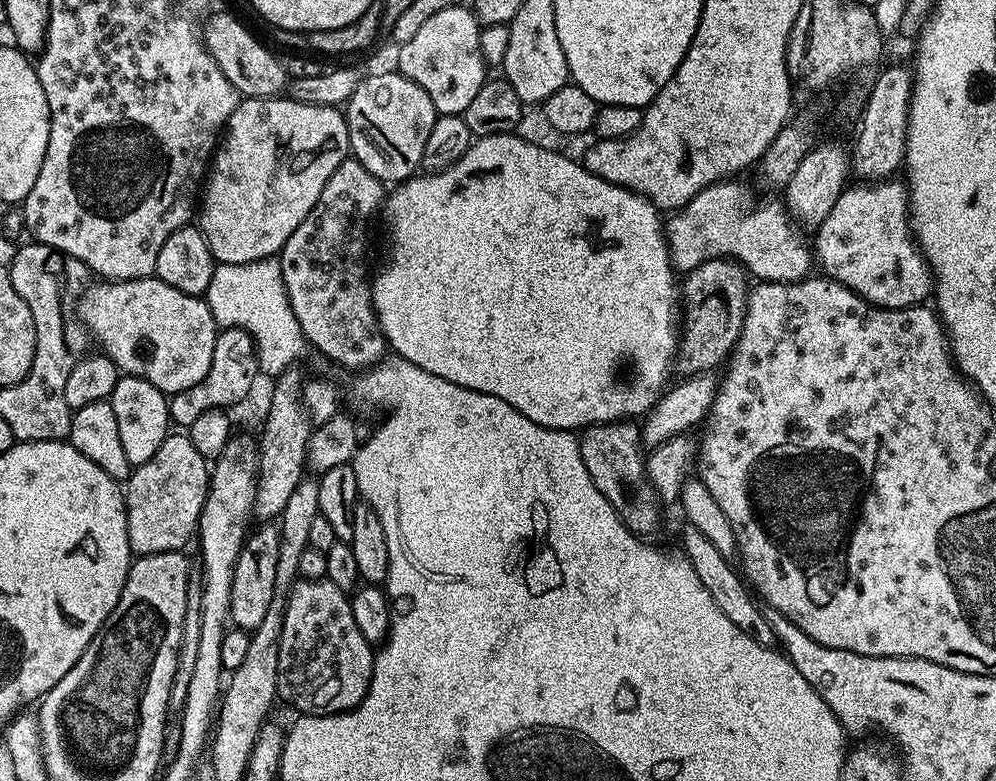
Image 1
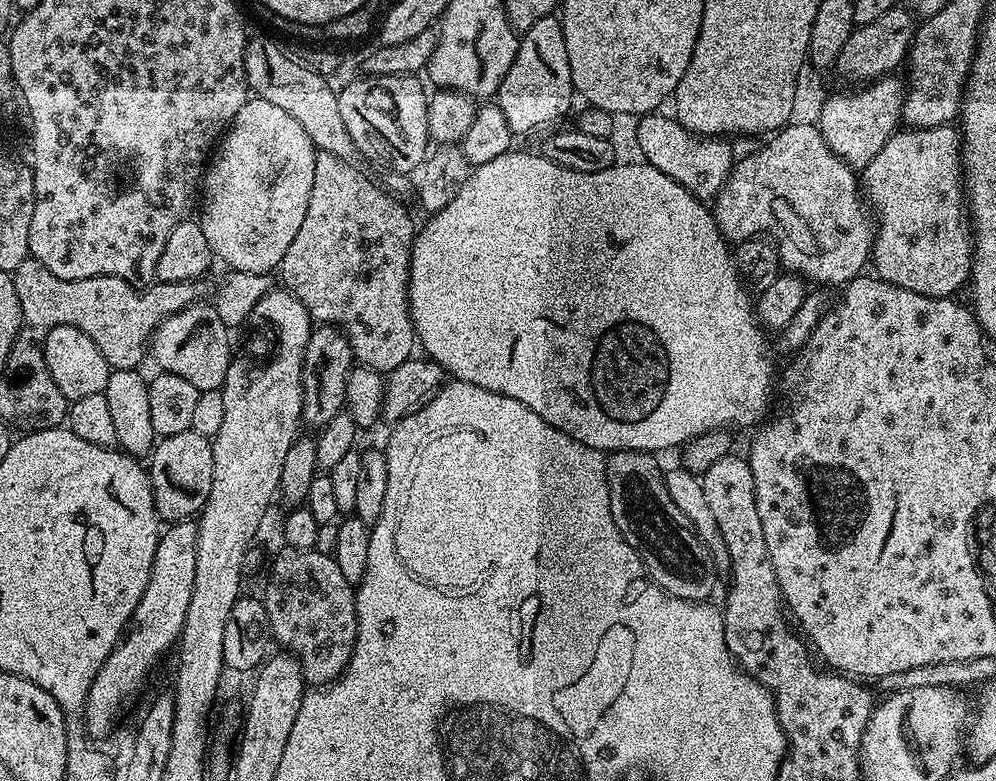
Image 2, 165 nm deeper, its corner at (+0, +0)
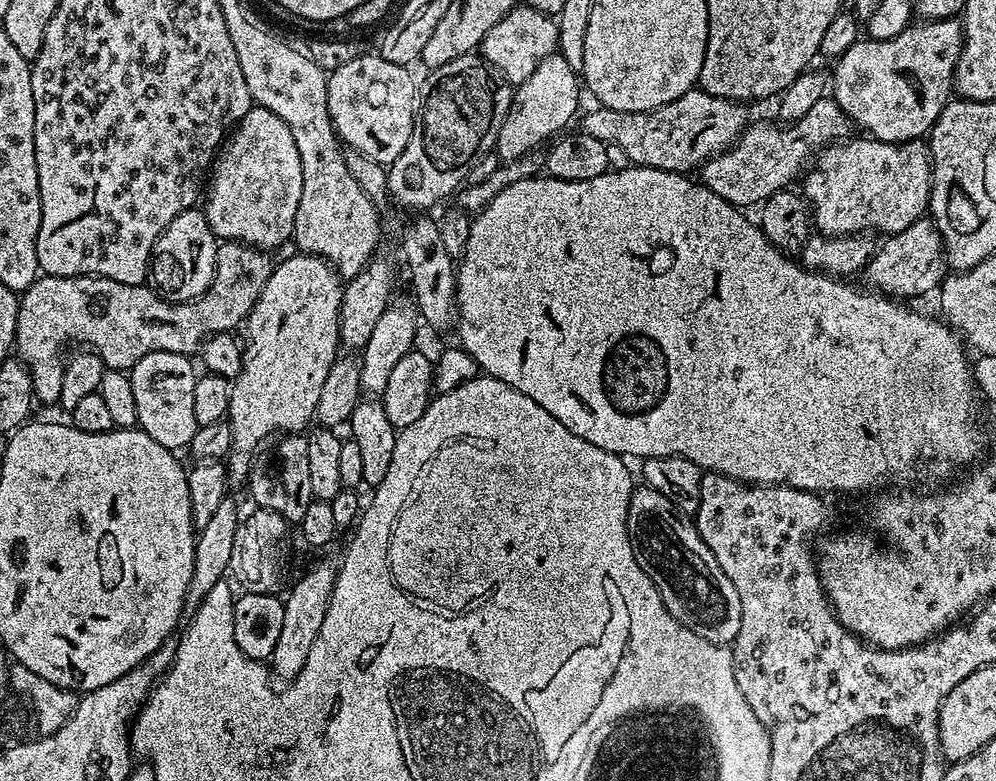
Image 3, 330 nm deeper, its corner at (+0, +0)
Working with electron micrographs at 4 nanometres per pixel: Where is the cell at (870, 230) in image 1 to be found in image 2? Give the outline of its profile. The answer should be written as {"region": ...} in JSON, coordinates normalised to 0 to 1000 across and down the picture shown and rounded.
{"region":[[[947,159],[937,164],[909,163],[900,168],[890,187],[873,202],[861,229],[866,255],[882,283],[873,329],[874,342],[880,342],[879,352],[898,366],[906,366],[906,371],[918,371],[918,376],[934,382],[959,380],[960,373],[973,362],[978,327],[978,298],[970,286],[966,170],[963,163]]]}

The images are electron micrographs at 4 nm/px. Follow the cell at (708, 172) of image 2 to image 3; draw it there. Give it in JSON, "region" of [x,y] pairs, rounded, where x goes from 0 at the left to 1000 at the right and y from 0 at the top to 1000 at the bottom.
{"region":[[[834,125],[817,131],[817,136],[813,136],[805,151],[794,155],[790,161],[779,159],[752,157],[730,195],[723,195],[703,211],[703,234],[717,243],[721,254],[741,268],[751,269],[754,261],[762,264],[777,247],[788,245],[794,237],[791,234],[812,214],[813,206],[824,190],[854,175],[857,169],[854,151]]]}

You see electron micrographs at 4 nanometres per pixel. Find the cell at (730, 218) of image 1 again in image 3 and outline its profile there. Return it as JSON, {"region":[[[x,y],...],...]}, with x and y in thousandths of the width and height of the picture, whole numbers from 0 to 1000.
{"region":[[[848,177],[824,190],[806,227],[805,250],[813,262],[818,296],[828,302],[858,302],[910,294],[932,269],[936,202],[931,183],[927,178],[909,184],[859,178]]]}

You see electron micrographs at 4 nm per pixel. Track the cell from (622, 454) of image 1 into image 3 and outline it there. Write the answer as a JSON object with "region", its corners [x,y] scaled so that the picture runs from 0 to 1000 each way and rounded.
{"region":[[[639,622],[631,649],[631,682],[641,725],[649,730],[676,791],[709,822],[734,827],[741,817],[741,802],[745,802],[745,771],[741,771],[741,755],[713,709],[713,699],[705,694],[698,670],[675,647],[669,633]]]}

